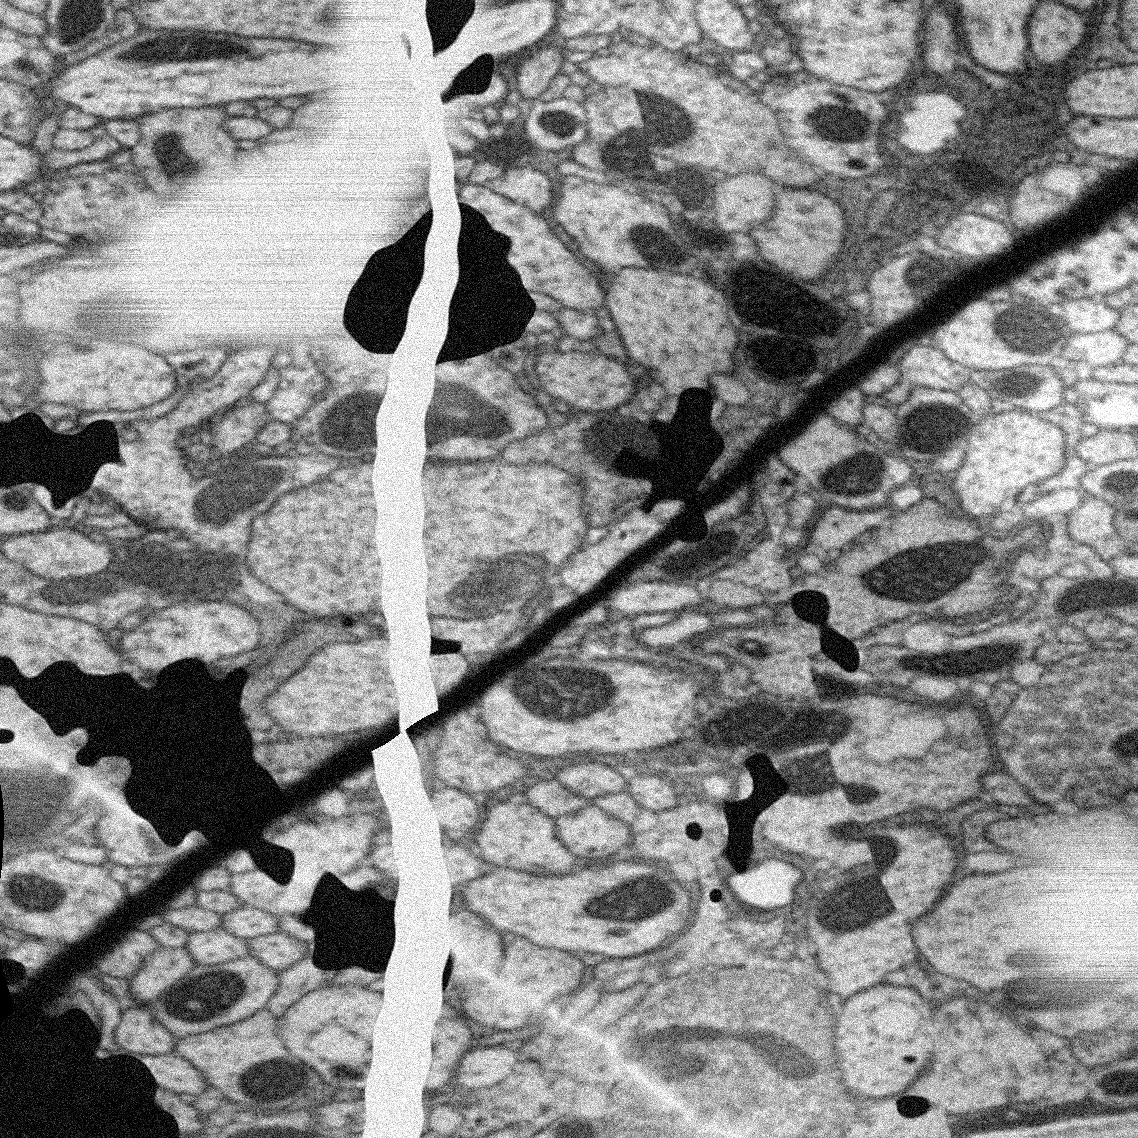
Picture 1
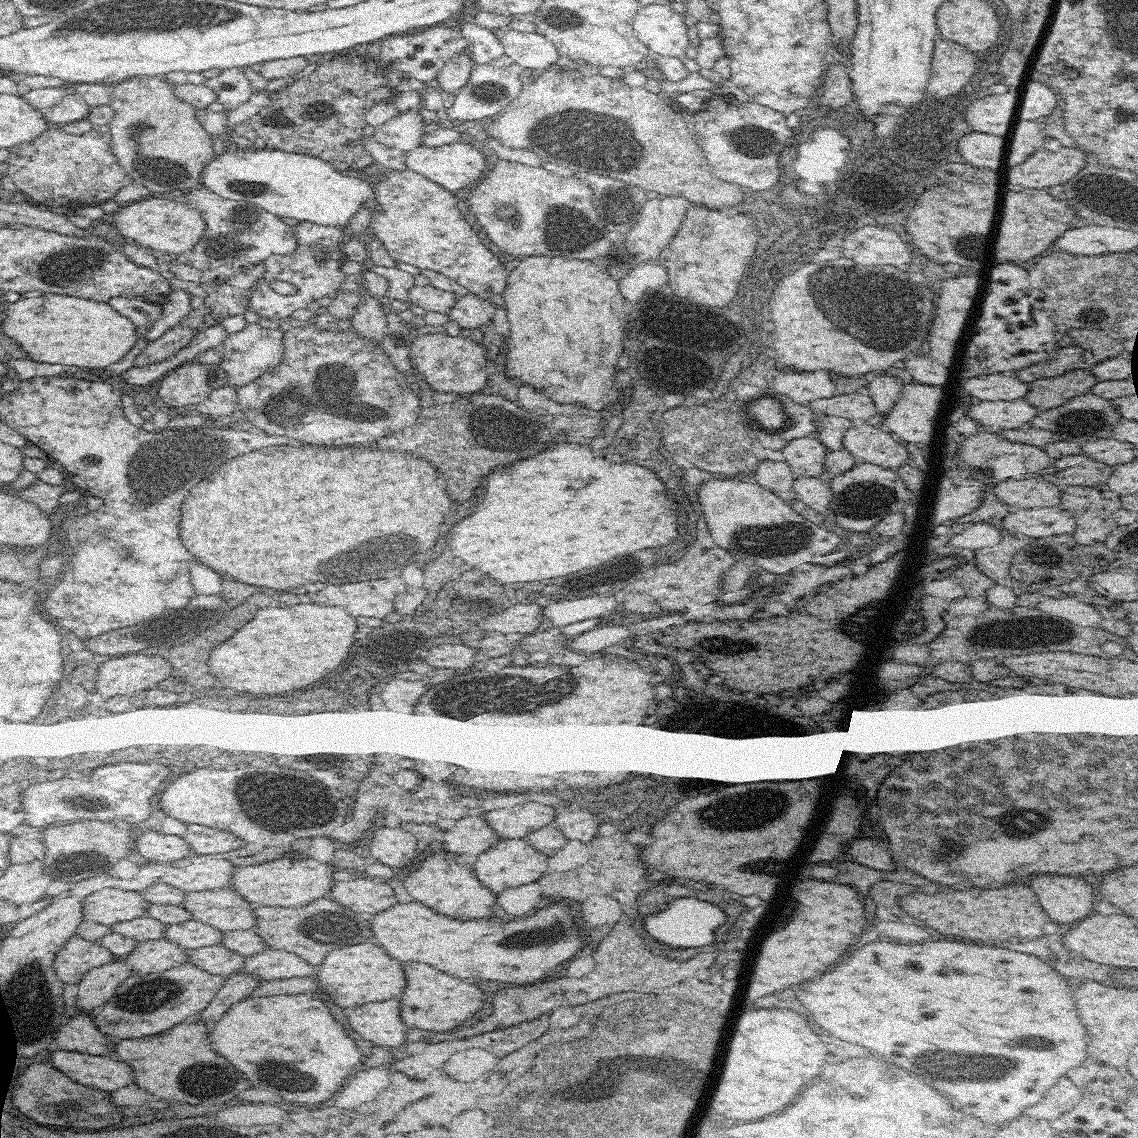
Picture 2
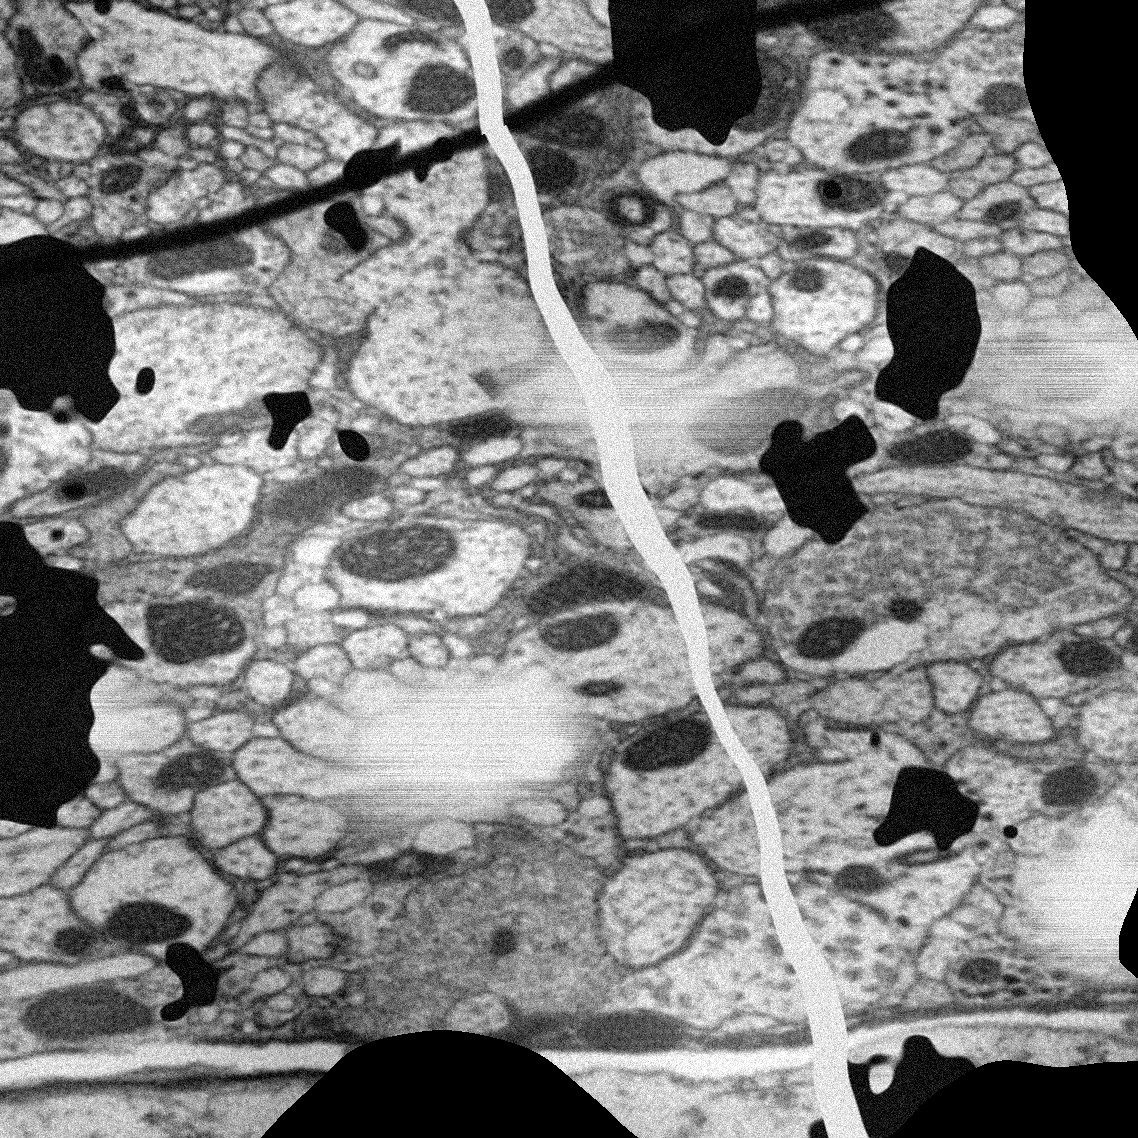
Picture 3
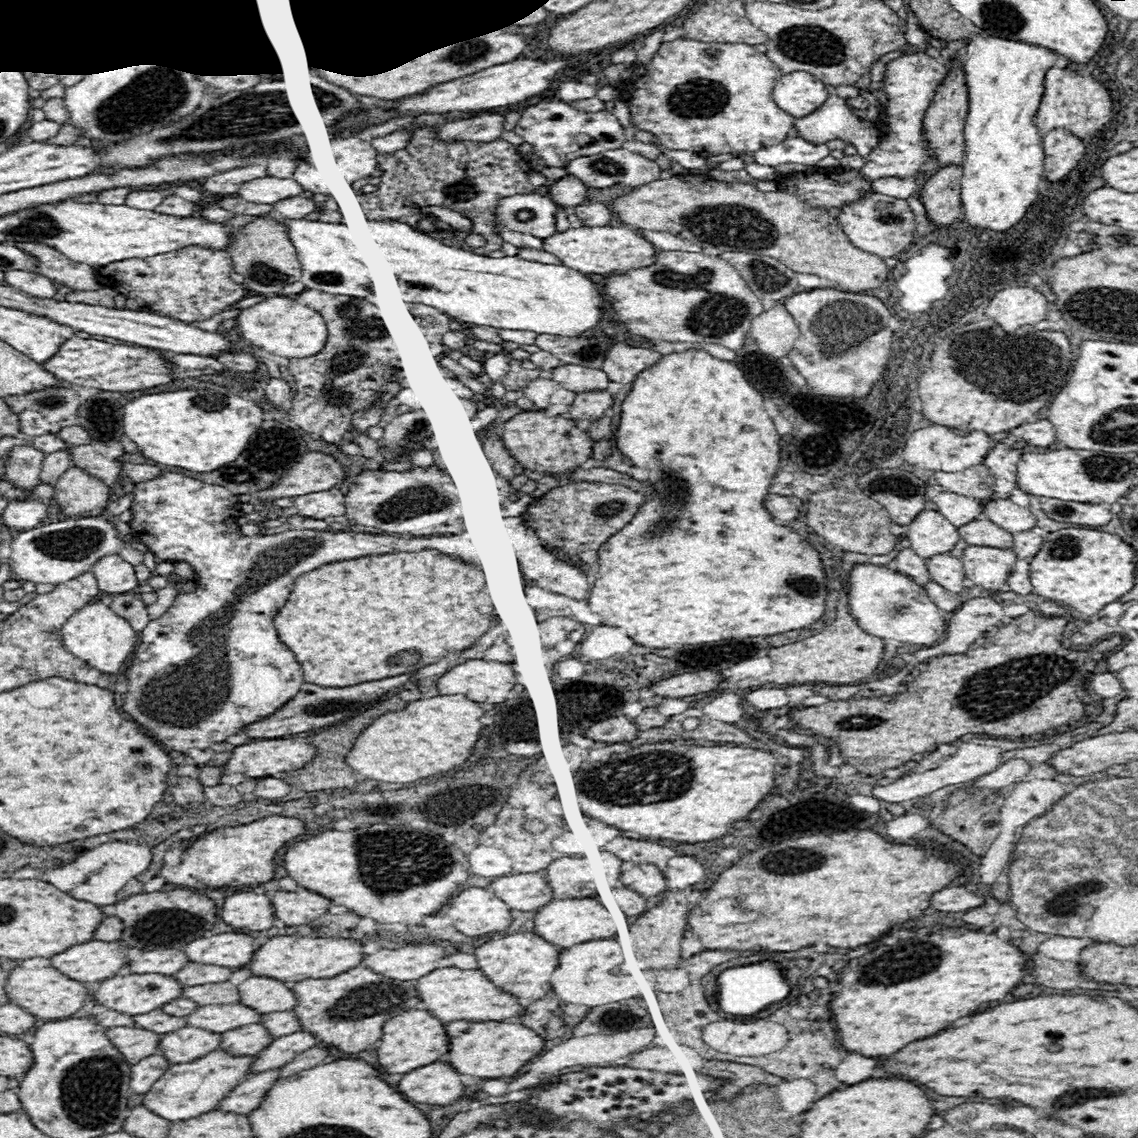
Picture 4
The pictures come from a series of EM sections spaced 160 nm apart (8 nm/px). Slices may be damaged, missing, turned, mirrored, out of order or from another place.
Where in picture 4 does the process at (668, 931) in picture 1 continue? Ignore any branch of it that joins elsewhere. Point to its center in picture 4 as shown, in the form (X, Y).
(457, 995)

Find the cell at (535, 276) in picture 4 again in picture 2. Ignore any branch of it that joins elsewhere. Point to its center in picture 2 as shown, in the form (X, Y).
(305, 188)

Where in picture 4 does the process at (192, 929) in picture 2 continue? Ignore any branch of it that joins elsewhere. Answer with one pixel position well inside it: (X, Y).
(218, 1017)

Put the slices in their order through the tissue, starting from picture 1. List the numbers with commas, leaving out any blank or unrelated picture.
1, 2, 3, 4

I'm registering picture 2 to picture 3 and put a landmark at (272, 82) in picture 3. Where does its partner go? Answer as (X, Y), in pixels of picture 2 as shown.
(412, 228)

